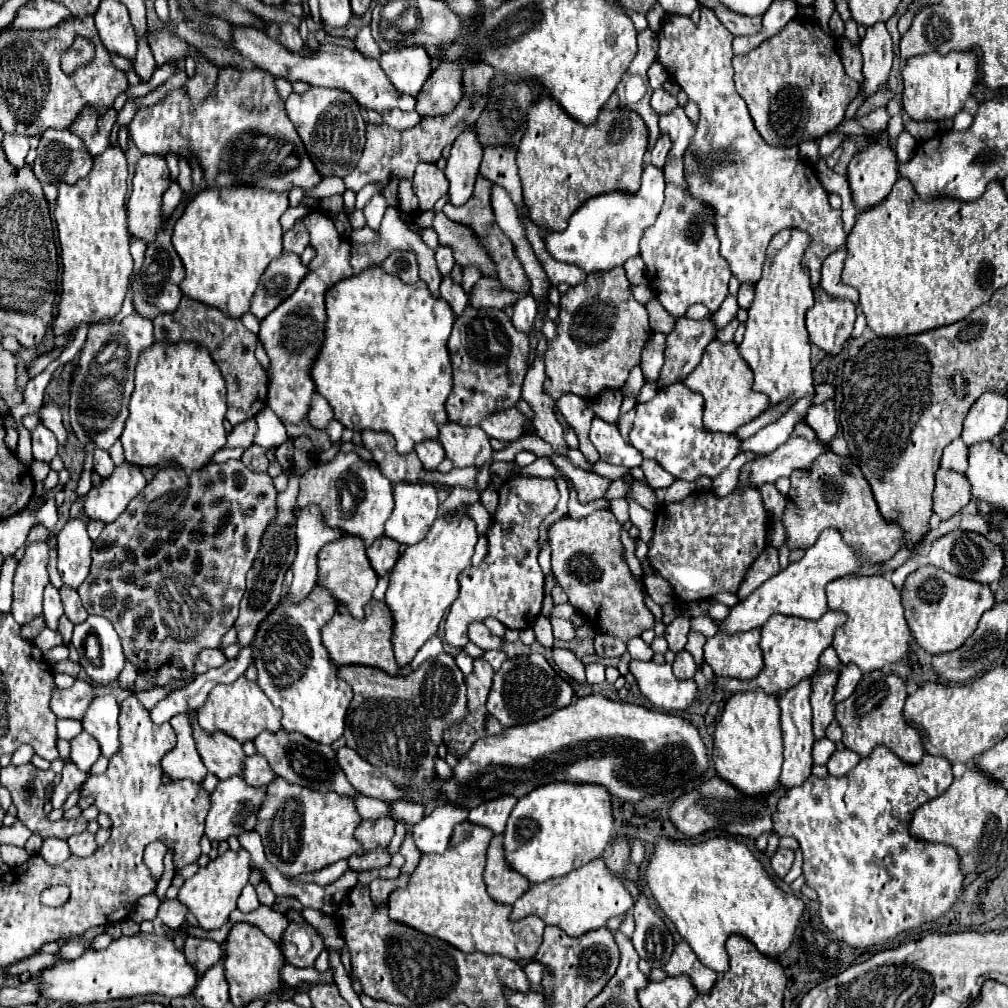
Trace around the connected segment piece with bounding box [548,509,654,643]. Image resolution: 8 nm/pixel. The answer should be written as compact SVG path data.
M600 509L582 519L560 519L548 529L548 541L552 549L552 573L566 591L568 601L584 613L590 625L626 643L654 625L654 615L644 605L640 585L620 555L620 523L612 511Z

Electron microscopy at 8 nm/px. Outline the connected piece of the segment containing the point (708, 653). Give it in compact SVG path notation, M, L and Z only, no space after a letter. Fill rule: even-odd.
M760 629L734 635L718 633L704 643L704 661L712 667L716 677L752 679L764 667L758 643Z

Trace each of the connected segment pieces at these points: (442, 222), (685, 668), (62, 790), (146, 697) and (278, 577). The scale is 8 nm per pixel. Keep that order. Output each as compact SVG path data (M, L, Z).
M436 213L432 229L438 233L438 243L454 251L454 261L458 265L480 265L486 275L496 277L496 273L492 273L492 261L488 261L488 253L484 253L484 247L476 241L476 237L472 237L468 227L450 221L444 217L444 213Z
M680 651L676 653L676 661L672 663L672 669L674 669L674 675L678 679L692 679L694 673L696 673L696 663L692 659L692 655L688 651Z
M66 763L61 781L54 786L52 807L54 807L54 809L60 809L60 807L64 805L64 801L66 801L66 797L68 797L72 791L76 791L86 779L88 779L88 773L78 771L74 763Z
M148 689L148 691L136 691L136 697L138 697L138 701L144 705L144 709L154 709L154 705L160 701L160 699L164 699L166 695L170 693L170 689Z
M292 479L288 489L280 491L276 497L276 519L272 525L266 527L262 535L262 545L260 551L254 559L252 569L246 573L246 593L242 597L242 607L240 607L240 617L236 619L236 631L238 631L238 641L240 645L248 645L256 631L258 625L268 617L270 611L278 607L282 601L282 585L284 585L284 575L290 569L294 557L296 557L296 493L298 493L298 481Z

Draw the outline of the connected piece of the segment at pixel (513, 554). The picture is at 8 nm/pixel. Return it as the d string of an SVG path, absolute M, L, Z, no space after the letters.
M510 477L500 487L500 501L486 533L488 555L478 567L460 573L460 595L446 617L446 641L462 649L468 643L468 625L496 617L508 629L530 629L540 615L544 575L538 565L538 525L554 511L560 493L552 479Z

